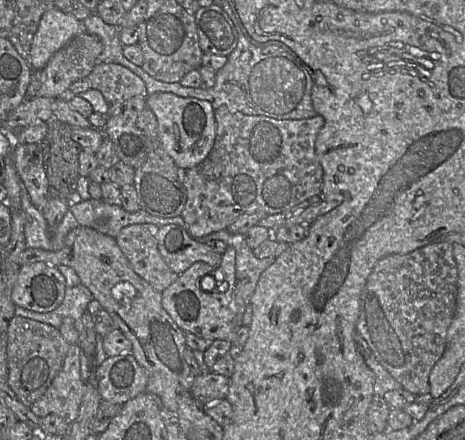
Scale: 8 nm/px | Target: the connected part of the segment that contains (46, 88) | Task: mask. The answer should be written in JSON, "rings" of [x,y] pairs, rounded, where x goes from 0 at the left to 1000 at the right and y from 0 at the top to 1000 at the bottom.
{"rings":[[[183,73],[159,84],[88,159],[82,218],[123,225],[146,216],[157,186],[194,168],[219,116],[222,100],[209,80]]]}

